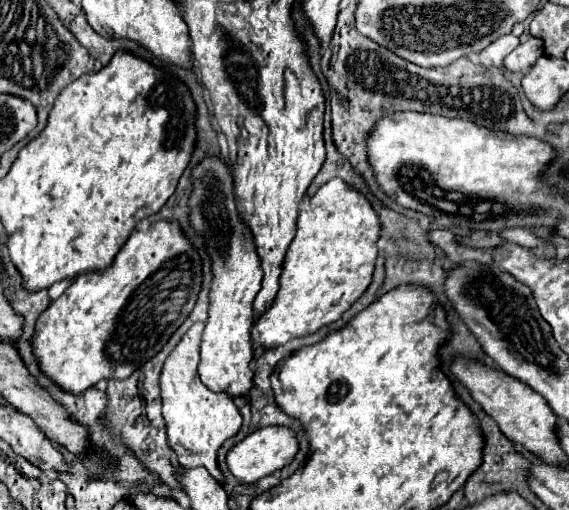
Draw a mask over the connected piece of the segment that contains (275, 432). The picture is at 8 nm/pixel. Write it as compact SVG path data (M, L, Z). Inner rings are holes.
M268 426L268 428L258 428L252 434L248 434L244 440L240 440L228 452L226 464L236 480L248 484L248 482L256 482L256 480L284 468L294 458L296 452L298 452L298 442L296 442L296 436L292 430L280 428L280 426Z

